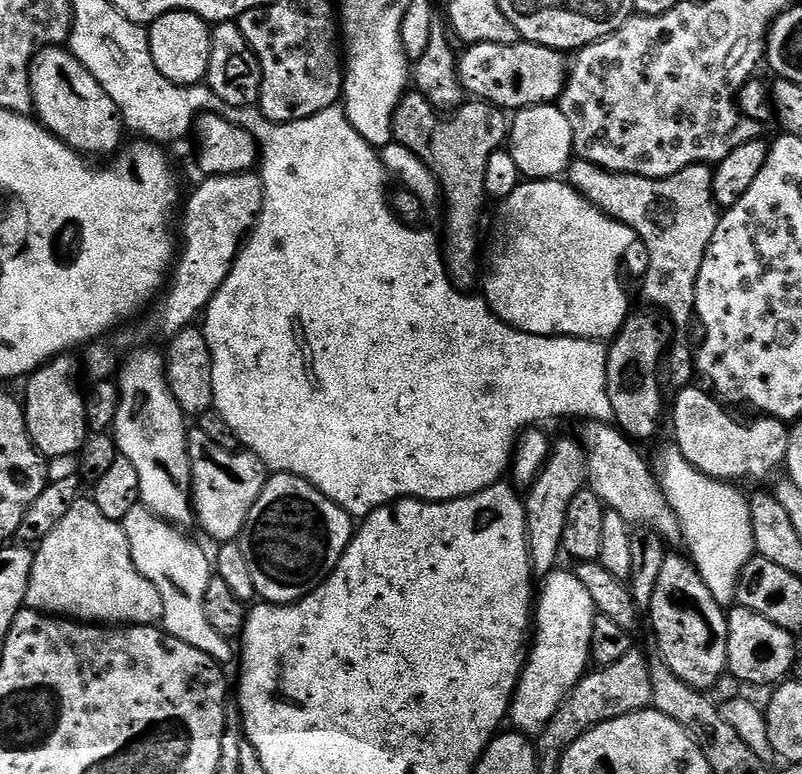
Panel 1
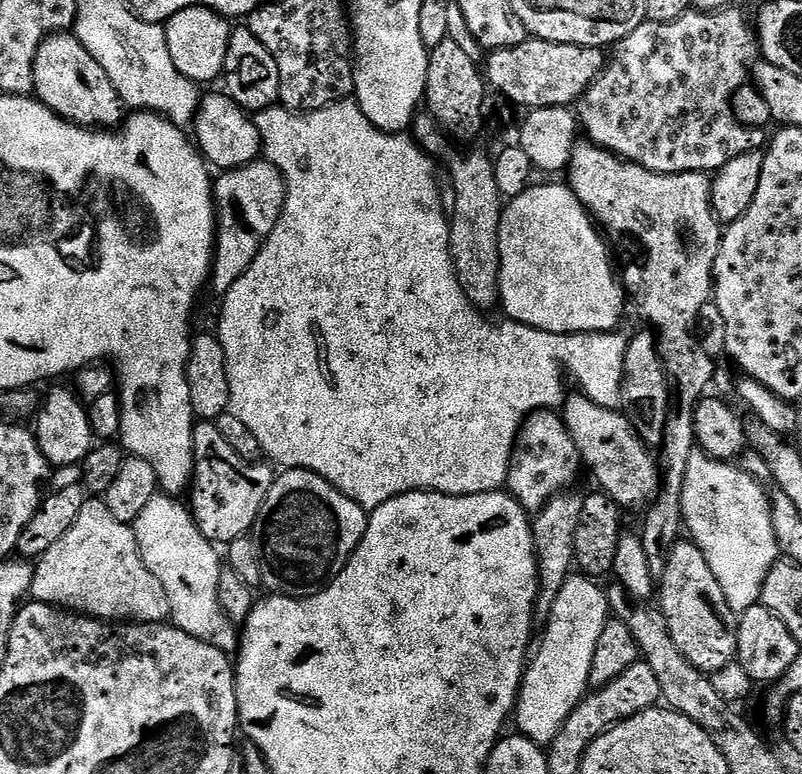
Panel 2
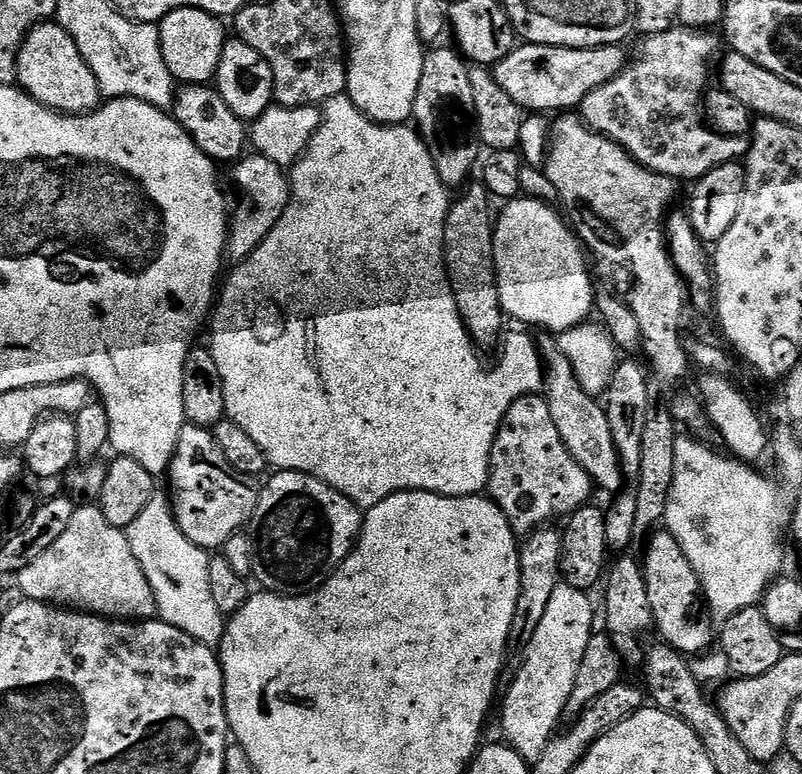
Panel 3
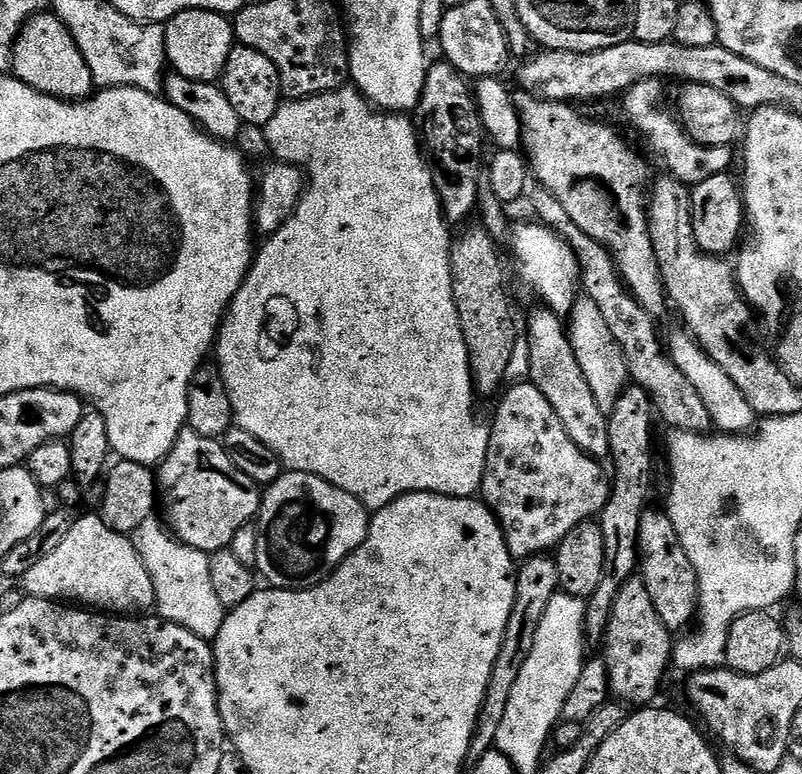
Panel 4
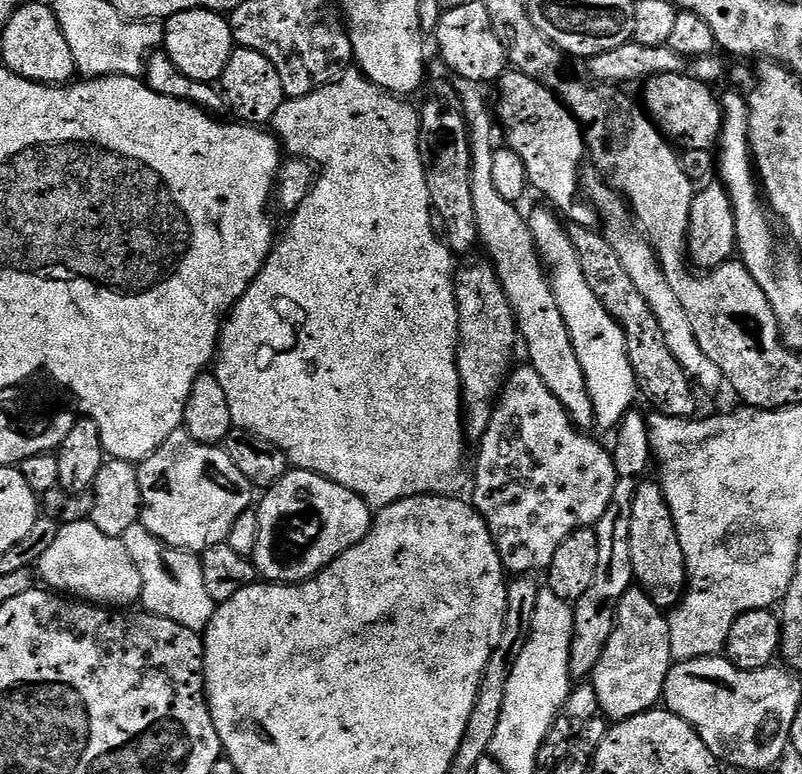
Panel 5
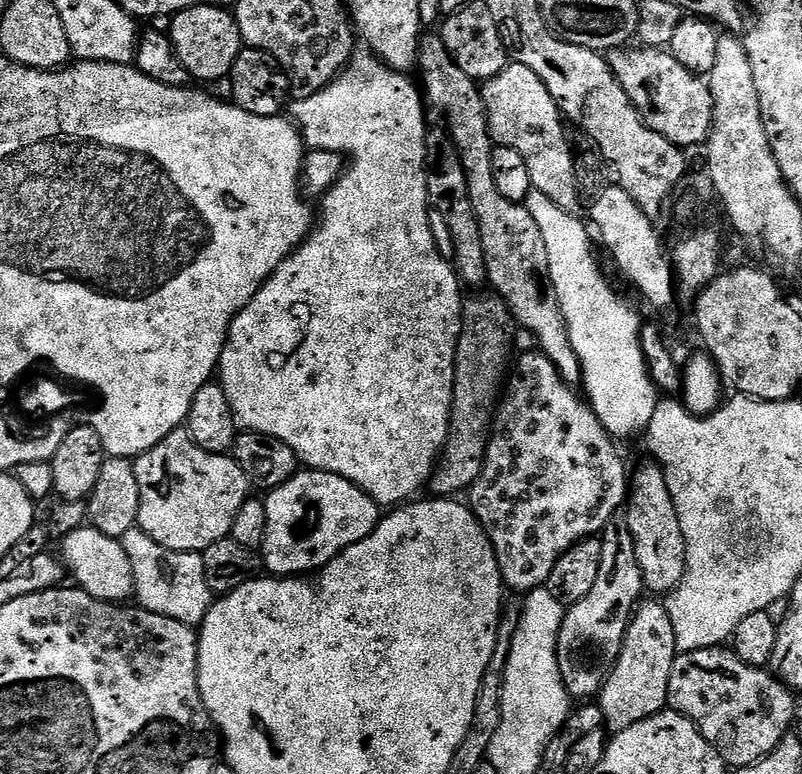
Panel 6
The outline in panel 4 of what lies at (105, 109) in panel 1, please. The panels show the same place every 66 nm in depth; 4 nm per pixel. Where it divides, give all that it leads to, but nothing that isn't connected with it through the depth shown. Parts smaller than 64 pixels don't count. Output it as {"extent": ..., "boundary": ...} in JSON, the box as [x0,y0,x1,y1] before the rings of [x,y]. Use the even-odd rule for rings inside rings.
{"extent":[11,11,94,100],"boundary":[[[51,11],[31,16],[12,48],[11,75],[26,86],[59,100],[82,100],[94,92],[90,66],[82,58],[82,50],[74,42],[70,30]]]}

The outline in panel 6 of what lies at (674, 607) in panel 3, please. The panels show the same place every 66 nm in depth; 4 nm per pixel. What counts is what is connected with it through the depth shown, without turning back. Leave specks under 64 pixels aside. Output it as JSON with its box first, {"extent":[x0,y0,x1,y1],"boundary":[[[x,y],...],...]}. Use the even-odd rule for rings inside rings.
{"extent":[626,462,684,594],"boundary":[[[647,462],[630,476],[630,495],[626,500],[628,532],[634,542],[634,554],[642,570],[645,589],[649,593],[667,594],[684,580],[684,539],[678,522],[678,510],[674,510],[674,498],[670,498],[670,485],[659,464]]]}

